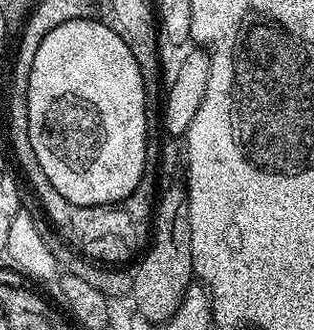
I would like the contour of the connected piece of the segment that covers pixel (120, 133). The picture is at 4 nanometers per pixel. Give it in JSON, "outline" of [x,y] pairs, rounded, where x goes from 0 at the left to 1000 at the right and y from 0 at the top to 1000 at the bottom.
{"outline":[[[293,55],[217,61],[127,121],[89,242],[89,400],[140,533],[204,606],[245,624],[347,630],[392,612],[465,518],[465,291],[420,158],[357,85]]]}

